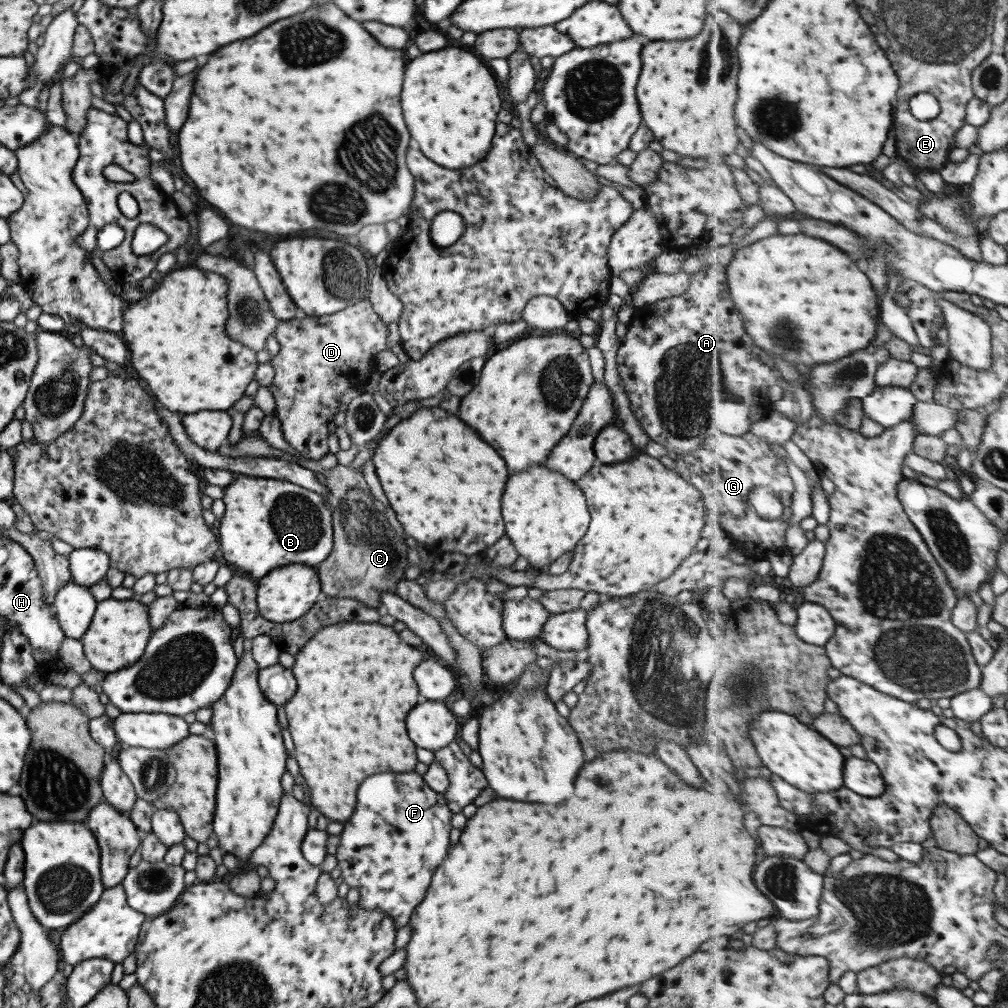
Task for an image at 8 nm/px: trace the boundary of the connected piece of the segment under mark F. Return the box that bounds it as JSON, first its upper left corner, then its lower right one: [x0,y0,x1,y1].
[333,770,450,929]

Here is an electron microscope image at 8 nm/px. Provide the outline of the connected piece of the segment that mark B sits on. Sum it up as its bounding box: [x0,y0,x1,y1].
[214,473,332,579]

